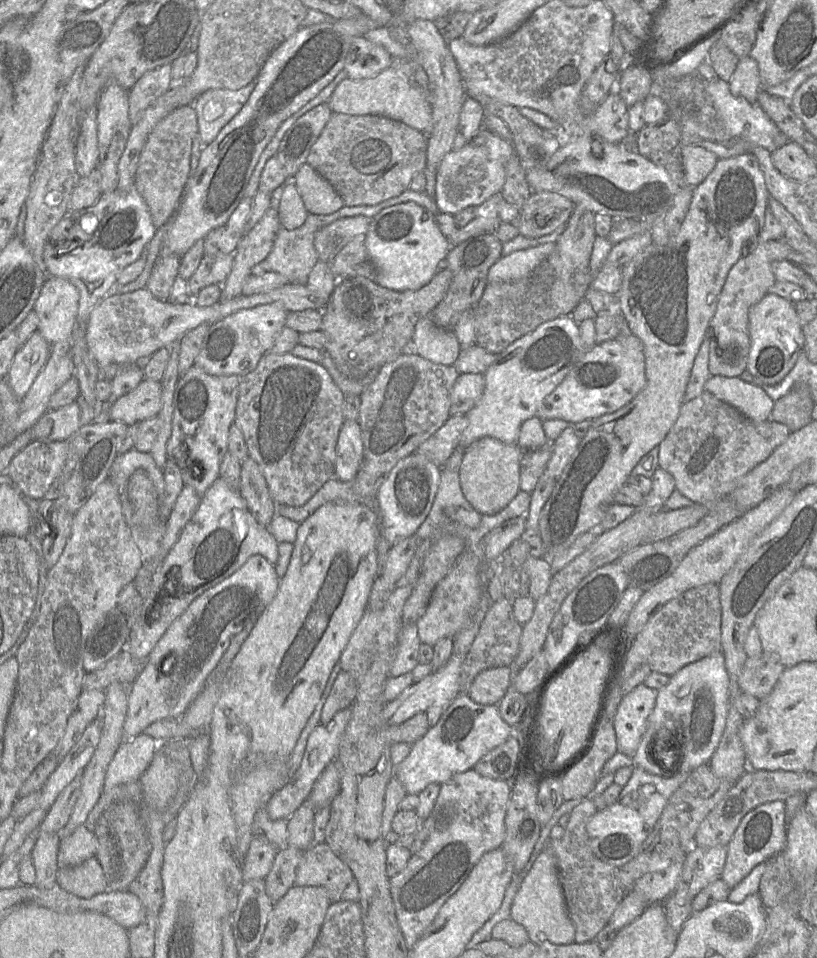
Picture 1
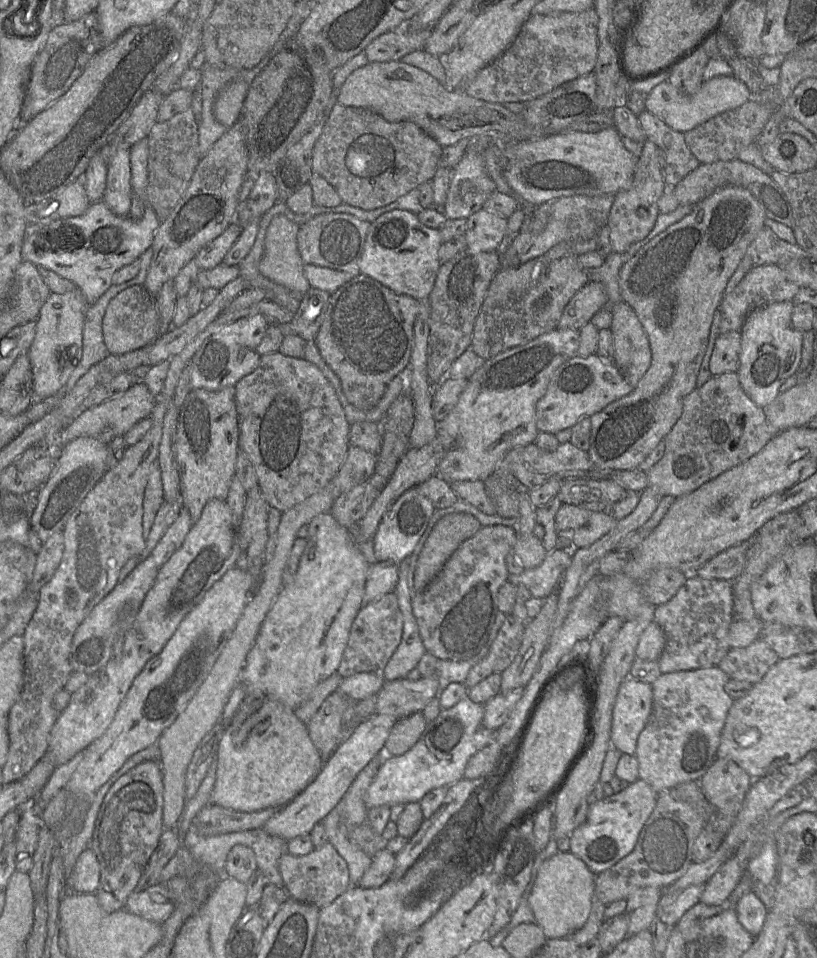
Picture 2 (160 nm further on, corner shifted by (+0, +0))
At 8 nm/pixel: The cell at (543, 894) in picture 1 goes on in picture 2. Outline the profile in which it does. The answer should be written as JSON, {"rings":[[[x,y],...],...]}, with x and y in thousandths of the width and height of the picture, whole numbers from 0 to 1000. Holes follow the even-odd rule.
{"rings":[[[698,888],[683,889],[662,902],[647,935],[647,945],[656,963],[665,970],[670,980],[696,978],[715,966],[723,951],[728,914]]]}

